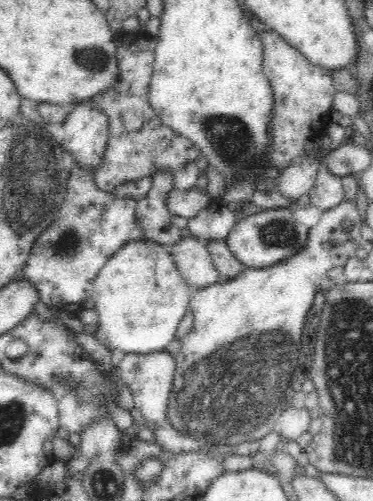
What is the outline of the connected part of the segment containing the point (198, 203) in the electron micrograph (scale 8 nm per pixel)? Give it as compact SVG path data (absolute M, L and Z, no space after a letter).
M191 188L187 191L169 190L166 205L171 215L183 216L183 218L195 218L199 211L213 198L207 191Z

